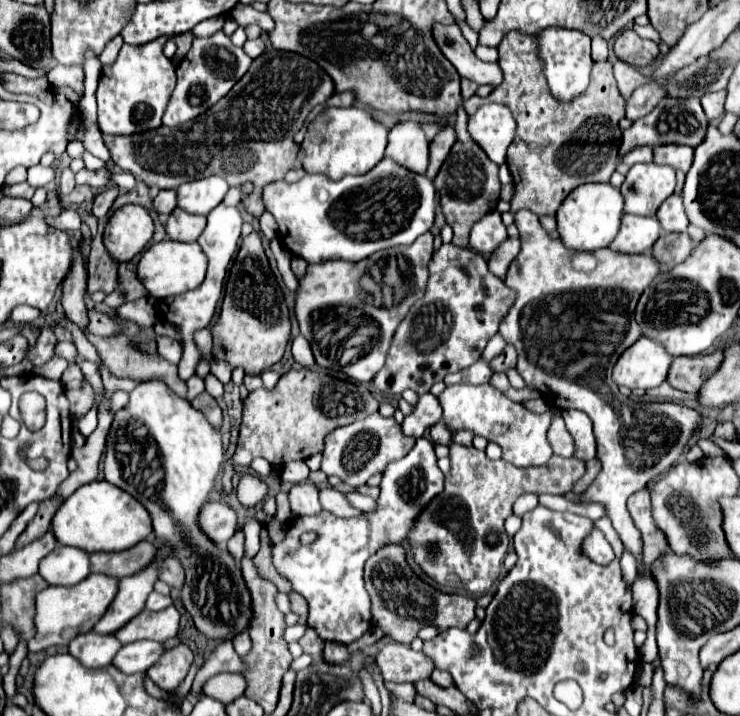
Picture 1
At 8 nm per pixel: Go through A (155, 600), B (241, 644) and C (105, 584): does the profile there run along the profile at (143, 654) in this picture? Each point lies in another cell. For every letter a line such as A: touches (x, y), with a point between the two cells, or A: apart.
A: apart
B: apart
C: apart

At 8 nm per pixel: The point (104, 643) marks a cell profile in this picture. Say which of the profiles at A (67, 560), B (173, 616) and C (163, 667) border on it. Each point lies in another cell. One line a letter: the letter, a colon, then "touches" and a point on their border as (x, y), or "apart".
A: apart
B: touches (118, 639)
C: apart

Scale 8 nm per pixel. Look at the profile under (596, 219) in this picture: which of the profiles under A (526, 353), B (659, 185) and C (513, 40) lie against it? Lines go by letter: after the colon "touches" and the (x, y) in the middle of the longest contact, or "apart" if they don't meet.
A: touches (563, 243)
B: touches (623, 200)
C: touches (575, 188)

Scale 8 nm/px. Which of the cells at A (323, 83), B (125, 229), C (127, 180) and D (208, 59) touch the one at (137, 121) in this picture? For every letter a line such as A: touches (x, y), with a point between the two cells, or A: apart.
A: touches (132, 133)
B: apart
C: apart
D: touches (171, 94)

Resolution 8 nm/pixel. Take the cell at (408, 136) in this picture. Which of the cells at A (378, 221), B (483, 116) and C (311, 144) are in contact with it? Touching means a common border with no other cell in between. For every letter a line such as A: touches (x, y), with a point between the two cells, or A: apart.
A: touches (403, 166)
B: apart
C: touches (386, 143)

